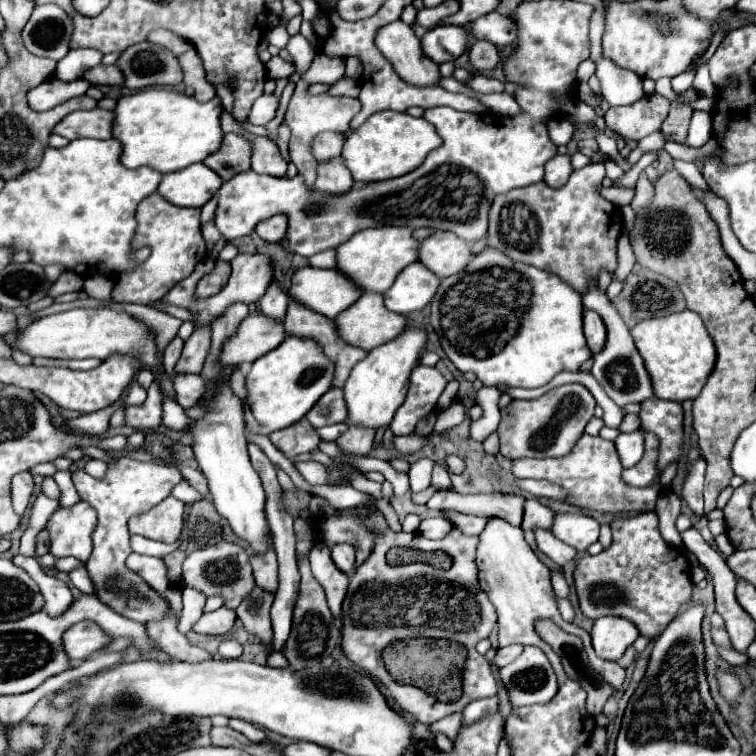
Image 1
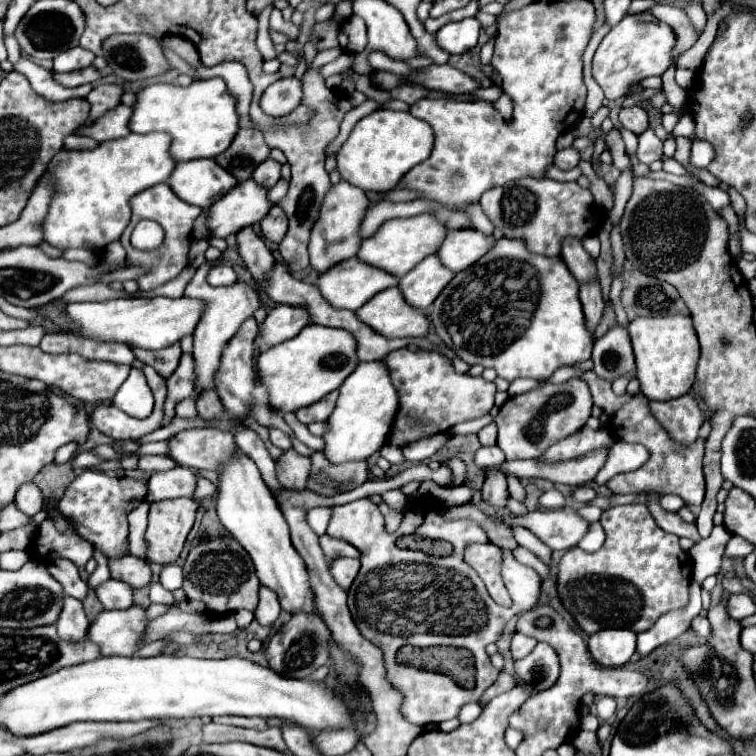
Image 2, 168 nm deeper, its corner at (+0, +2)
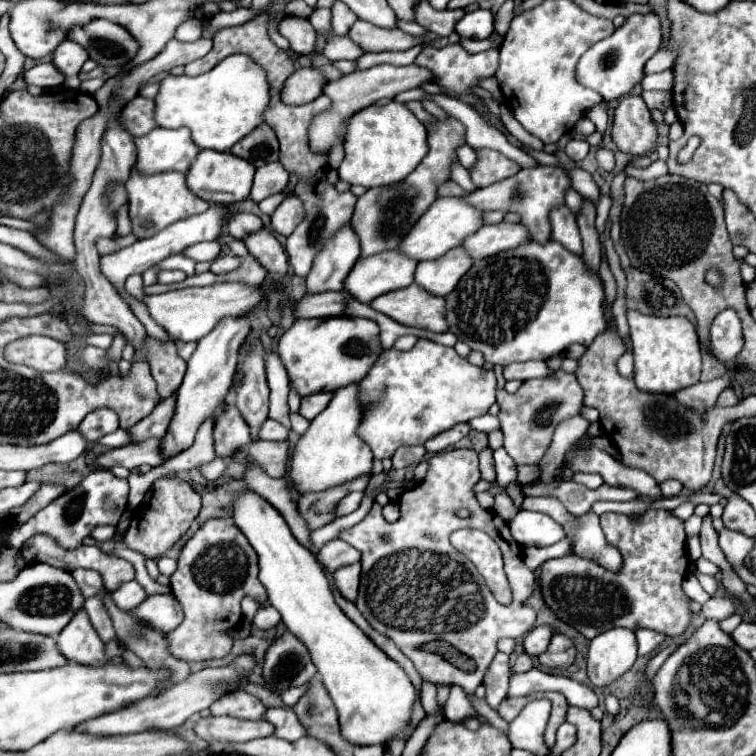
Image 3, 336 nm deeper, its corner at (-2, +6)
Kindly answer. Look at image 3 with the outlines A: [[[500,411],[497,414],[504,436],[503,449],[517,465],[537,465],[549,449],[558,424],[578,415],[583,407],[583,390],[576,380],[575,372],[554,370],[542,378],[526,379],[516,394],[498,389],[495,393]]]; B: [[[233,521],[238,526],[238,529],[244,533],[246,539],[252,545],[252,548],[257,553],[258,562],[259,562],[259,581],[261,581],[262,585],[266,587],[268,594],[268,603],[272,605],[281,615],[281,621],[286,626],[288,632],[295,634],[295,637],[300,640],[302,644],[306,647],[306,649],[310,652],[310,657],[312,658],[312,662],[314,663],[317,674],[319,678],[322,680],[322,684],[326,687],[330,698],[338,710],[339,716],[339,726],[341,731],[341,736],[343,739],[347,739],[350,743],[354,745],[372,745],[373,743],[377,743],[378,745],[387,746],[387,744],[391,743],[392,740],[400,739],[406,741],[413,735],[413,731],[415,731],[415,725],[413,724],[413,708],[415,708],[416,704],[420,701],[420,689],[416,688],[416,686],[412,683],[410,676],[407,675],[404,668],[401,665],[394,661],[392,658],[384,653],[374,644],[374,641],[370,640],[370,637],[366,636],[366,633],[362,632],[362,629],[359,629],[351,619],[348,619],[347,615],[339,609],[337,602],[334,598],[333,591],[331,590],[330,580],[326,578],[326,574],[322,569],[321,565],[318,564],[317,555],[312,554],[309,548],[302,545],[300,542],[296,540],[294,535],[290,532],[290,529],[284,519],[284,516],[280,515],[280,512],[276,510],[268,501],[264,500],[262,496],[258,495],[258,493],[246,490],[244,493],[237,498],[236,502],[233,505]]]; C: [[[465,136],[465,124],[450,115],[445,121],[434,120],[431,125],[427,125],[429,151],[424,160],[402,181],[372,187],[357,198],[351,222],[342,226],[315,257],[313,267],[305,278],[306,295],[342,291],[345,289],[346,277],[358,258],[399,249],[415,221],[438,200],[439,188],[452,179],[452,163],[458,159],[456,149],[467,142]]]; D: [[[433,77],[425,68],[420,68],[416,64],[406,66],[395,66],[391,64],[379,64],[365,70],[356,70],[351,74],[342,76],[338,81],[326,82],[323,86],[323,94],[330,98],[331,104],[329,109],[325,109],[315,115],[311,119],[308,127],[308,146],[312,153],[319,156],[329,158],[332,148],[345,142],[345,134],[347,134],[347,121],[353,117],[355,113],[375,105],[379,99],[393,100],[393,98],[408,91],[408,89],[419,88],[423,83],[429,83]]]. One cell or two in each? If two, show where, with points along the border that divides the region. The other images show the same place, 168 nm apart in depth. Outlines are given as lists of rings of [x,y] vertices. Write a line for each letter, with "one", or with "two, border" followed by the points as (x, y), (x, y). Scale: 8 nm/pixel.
A: one
B: one
C: two, border (350, 223), (351, 229), (359, 243), (360, 257)
D: one

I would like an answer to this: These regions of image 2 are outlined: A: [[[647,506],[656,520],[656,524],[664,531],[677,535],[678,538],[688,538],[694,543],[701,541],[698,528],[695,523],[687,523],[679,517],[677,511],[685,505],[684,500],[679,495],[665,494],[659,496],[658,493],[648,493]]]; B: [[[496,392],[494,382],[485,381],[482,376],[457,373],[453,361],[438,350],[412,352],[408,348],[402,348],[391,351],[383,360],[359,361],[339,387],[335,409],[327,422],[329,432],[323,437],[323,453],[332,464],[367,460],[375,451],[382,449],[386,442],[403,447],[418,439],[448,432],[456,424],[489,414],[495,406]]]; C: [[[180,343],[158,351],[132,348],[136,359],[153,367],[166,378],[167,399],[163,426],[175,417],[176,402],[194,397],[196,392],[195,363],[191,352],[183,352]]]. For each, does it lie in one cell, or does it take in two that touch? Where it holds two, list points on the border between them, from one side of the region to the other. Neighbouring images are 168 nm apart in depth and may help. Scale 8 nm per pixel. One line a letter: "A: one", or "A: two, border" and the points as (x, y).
A: two, border (659, 496), (658, 503), (661, 507), (670, 512), (676, 512)
B: two, border (383, 359), (391, 382), (395, 386), (399, 401), (397, 412), (387, 436), (389, 441)
C: two, border (183, 352), (179, 357), (177, 366), (166, 378)

